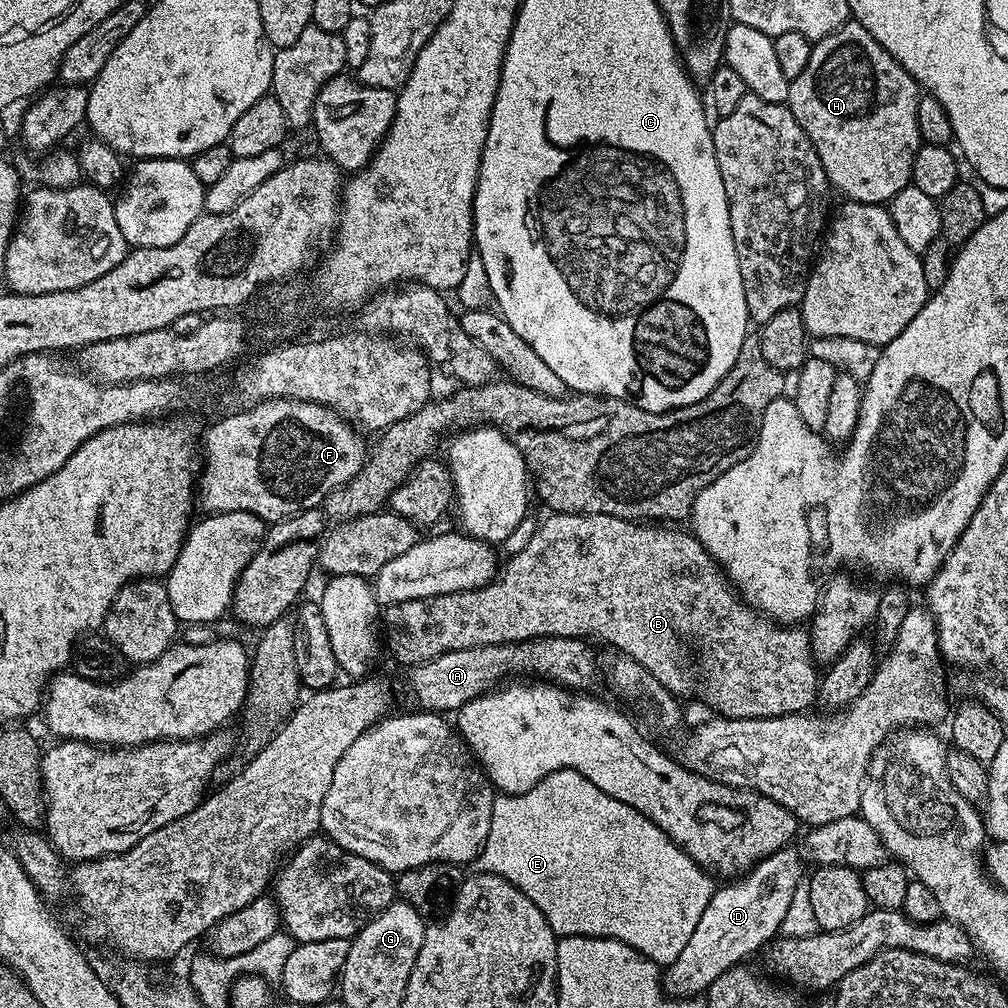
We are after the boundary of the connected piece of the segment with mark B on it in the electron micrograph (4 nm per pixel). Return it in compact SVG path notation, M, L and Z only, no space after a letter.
M552 512L548 514L548 517L543 521L542 519L537 523L534 530L533 537L530 538L530 542L526 543L526 548L522 549L520 553L514 553L514 555L507 557L506 563L503 565L502 571L497 575L495 580L492 580L486 586L481 588L475 588L474 590L462 590L461 592L455 592L454 594L442 594L441 596L435 596L434 598L422 598L421 600L411 600L410 602L402 602L401 604L389 604L383 609L382 620L386 625L386 648L392 651L392 656L400 664L408 664L407 666L415 666L417 664L425 664L428 660L438 658L442 654L450 654L454 650L470 650L474 646L490 646L491 644L518 644L521 640L538 640L542 636L574 636L577 638L593 638L597 636L600 640L605 640L608 644L613 644L616 647L617 653L629 656L637 660L641 666L645 668L648 675L653 680L657 680L666 691L671 692L673 696L677 698L685 698L684 696L697 696L700 700L705 700L710 707L713 708L713 713L719 714L721 717L729 720L761 720L762 718L774 718L775 716L795 716L803 713L813 703L814 705L818 700L818 693L820 691L821 673L816 673L818 669L817 661L812 654L812 637L807 631L803 632L803 627L800 626L785 626L783 624L776 623L775 620L769 620L767 616L756 611L751 604L744 603L739 592L736 591L731 580L722 571L716 559L709 554L704 548L704 543L699 540L696 535L691 531L685 530L685 532L679 532L679 527L676 526L653 526L648 522L637 522L635 520L623 520L622 518L614 518L610 514L566 514L565 512Z

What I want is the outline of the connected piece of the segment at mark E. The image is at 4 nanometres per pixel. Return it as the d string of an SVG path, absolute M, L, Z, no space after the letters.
M563 768L550 773L538 782L538 786L517 796L497 795L490 818L490 834L486 838L484 849L480 851L478 868L481 872L489 872L506 878L506 882L510 882L515 888L522 890L522 894L526 894L526 898L530 898L530 902L534 902L534 906L538 906L538 910L542 910L550 930L555 932L557 937L601 936L610 938L638 950L646 958L650 958L661 966L672 964L674 958L678 958L678 954L682 954L686 942L690 942L690 934L694 934L694 926L698 926L700 909L708 905L714 891L714 883L712 884L711 880L713 877L700 865L694 863L664 831L658 826L654 826L654 822L650 822L650 818L646 818L626 802L618 802L618 798L610 798L610 794L598 790L598 786L594 786L594 782L590 782L590 778L578 774L572 768Z

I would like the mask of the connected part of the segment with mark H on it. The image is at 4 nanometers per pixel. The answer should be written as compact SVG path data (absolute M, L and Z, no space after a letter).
M849 22L834 30L826 38L812 45L806 70L791 80L787 106L798 126L806 130L806 138L814 146L826 170L826 178L833 189L841 192L845 201L887 205L898 190L912 182L914 158L921 146L918 130L918 102L922 89L915 78L876 41L861 24Z

